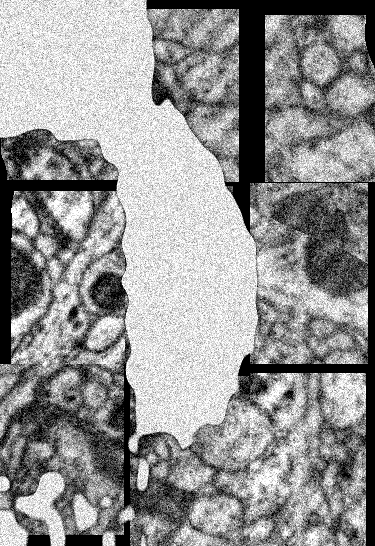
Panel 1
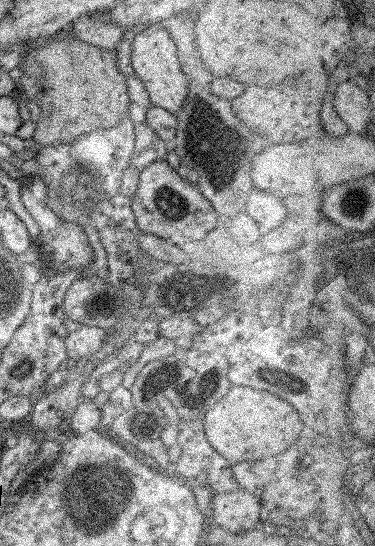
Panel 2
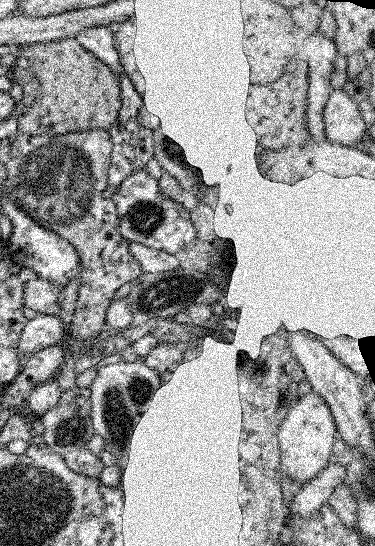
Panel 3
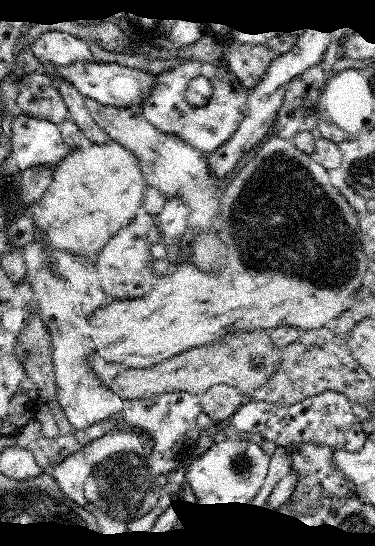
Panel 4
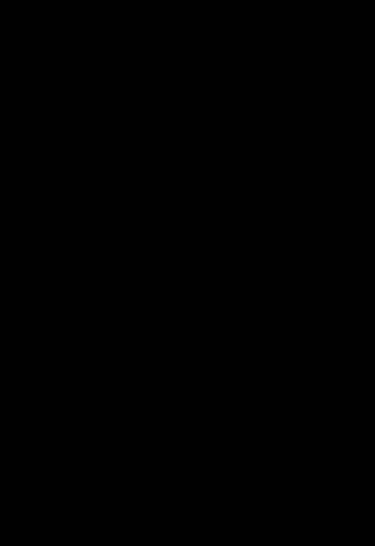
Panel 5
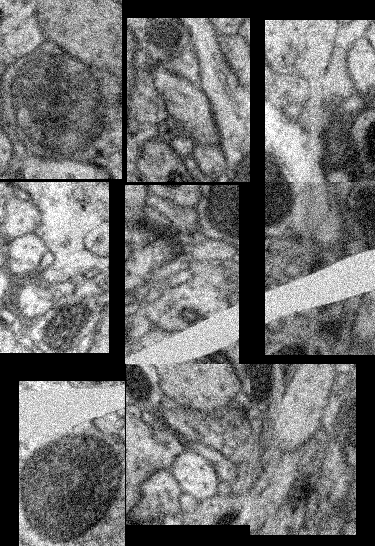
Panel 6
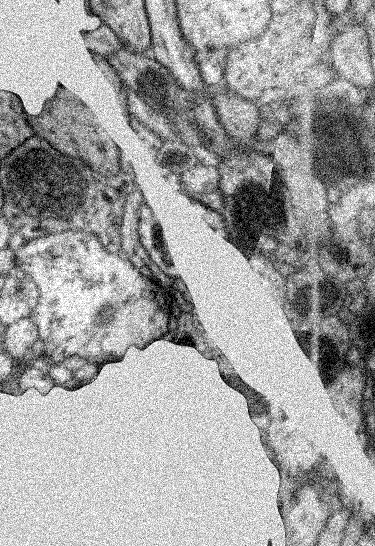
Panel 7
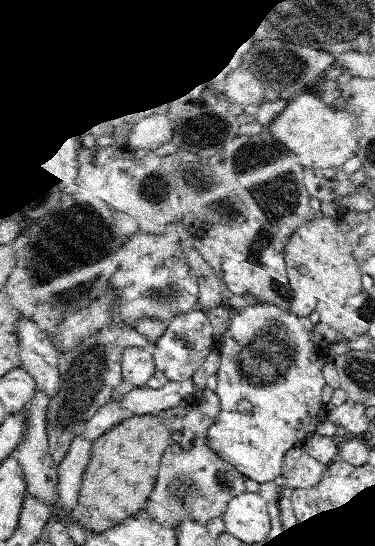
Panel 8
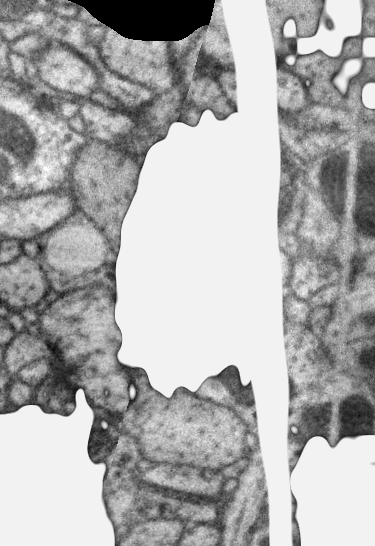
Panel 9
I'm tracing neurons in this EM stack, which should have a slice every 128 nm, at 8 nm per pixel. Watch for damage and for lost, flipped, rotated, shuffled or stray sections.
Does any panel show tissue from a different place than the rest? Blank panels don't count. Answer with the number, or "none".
4

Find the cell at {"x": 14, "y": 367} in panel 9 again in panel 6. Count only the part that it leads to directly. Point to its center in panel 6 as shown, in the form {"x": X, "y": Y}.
{"x": 21, "y": 219}

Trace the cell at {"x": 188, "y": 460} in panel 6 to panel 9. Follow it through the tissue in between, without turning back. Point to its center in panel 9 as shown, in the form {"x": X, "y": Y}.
{"x": 201, "y": 542}

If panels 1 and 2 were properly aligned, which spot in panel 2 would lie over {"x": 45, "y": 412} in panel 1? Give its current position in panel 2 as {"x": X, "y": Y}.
{"x": 44, "y": 441}

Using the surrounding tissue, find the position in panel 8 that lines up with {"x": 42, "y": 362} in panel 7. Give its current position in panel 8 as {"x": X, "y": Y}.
{"x": 335, "y": 416}

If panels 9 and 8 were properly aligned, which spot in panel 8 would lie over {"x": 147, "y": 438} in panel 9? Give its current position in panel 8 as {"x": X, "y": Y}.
{"x": 346, "y": 301}

